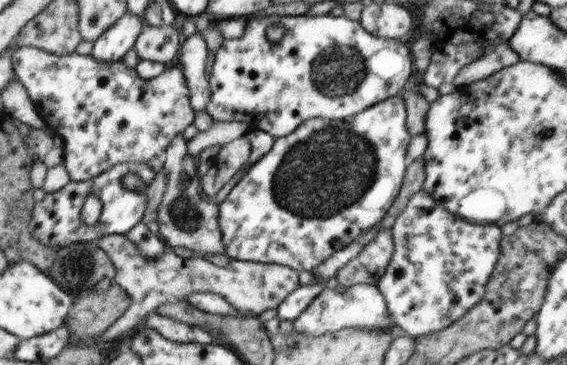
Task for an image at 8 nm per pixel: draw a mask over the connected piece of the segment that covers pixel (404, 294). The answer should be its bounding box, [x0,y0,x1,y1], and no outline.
[375,188,503,338]

